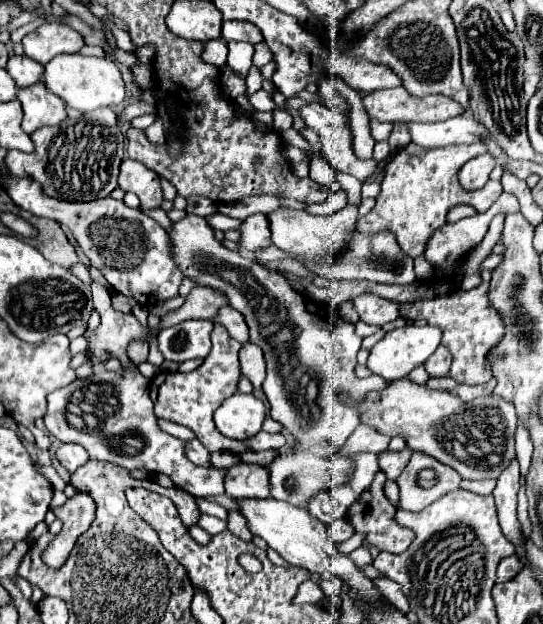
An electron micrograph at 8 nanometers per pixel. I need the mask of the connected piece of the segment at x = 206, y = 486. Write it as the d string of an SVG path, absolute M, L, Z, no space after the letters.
M134 365L132 369L122 367L124 375L118 375L116 371L106 371L106 369L98 369L92 377L86 379L76 379L74 383L56 389L54 393L50 393L48 399L48 411L44 415L44 423L46 429L52 437L60 439L62 443L78 443L82 445L88 455L92 459L104 459L110 461L114 465L120 465L128 471L132 469L148 469L150 473L164 473L168 475L176 487L188 491L194 497L216 497L216 495L224 495L224 479L228 469L206 469L206 467L198 467L194 465L184 451L184 443L180 439L176 439L174 435L162 431L158 427L158 417L154 413L154 403L150 399L150 381L138 371L138 367Z

